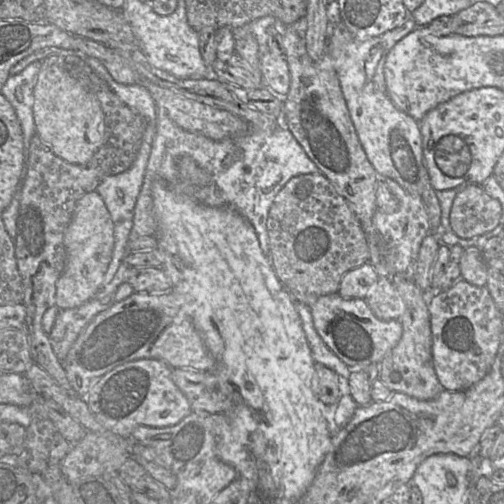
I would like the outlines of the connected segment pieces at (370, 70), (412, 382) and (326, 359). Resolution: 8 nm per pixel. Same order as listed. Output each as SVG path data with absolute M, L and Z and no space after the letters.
M408 17L401 26L372 38L356 38L342 21L340 24L330 26L327 52L332 58L351 120L368 160L380 178L392 178L409 193L420 195L429 175L424 165L419 122L393 104L387 94L384 76L384 65L388 52L399 40L417 28L414 20Z
M394 275L390 279L404 302L404 312L398 319L403 332L397 345L378 363L379 379L393 392L401 392L419 400L433 399L444 388L433 365L428 295L411 278Z
M296 299L294 301L315 362L327 366L335 371L338 375L348 379L352 371L350 370L349 366L347 366L327 347L317 333L313 324L310 307Z

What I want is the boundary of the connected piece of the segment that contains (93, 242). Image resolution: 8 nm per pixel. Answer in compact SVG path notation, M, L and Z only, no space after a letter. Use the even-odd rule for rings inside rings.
M97 191L81 197L73 218L64 233L67 252L66 266L56 282L55 305L59 309L76 308L91 299L102 287L114 249L114 224Z

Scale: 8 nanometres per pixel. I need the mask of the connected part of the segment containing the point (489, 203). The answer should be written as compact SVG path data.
M469 184L460 190L452 203L450 211L450 227L460 238L470 239L483 235L496 228L502 215L500 202L486 193L481 185Z

